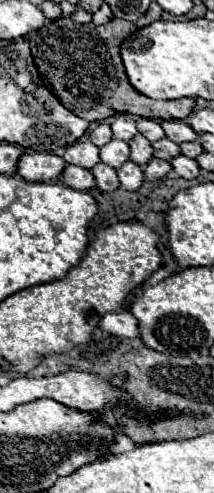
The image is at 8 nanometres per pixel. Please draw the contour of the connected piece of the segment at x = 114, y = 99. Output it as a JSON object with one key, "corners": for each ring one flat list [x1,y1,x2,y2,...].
{"corners":[[72,17,48,19,42,29,30,35,38,73,50,83,50,89,56,93,60,103,86,121,102,121,124,111,148,119,186,119,196,105,194,99,154,101,130,85,120,59,120,45,136,27,138,25,122,19,112,19,98,27,94,23,78,25]]}

